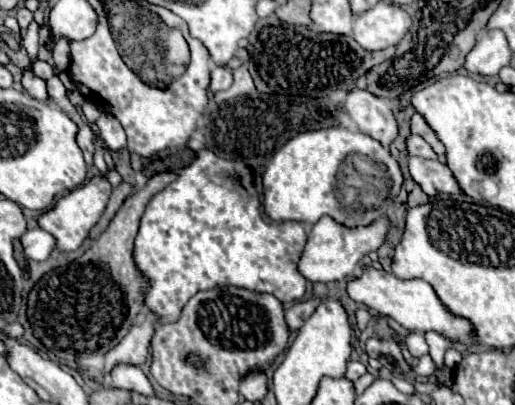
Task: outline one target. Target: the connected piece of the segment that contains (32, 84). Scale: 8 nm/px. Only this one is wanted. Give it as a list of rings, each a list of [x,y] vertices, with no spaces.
[[[24,72],[22,76],[22,86],[26,90],[26,94],[34,100],[40,100],[40,102],[46,102],[46,82],[36,78],[32,72]]]

